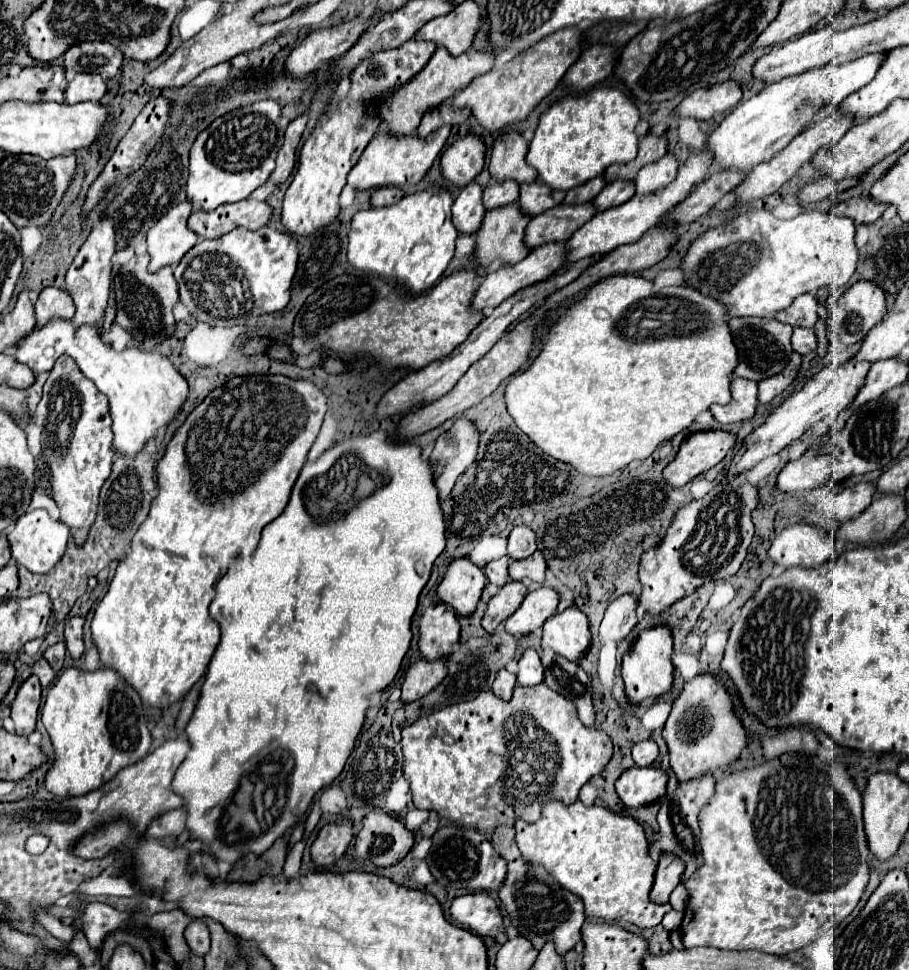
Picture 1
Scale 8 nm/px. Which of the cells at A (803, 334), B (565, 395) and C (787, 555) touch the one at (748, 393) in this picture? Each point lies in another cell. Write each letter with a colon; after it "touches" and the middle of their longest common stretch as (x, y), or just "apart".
A: apart
B: touches (731, 396)
C: apart

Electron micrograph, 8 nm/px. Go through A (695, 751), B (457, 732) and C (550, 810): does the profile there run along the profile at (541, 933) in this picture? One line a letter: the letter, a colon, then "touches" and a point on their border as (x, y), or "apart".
A: apart
B: touches (501, 826)
C: touches (548, 873)

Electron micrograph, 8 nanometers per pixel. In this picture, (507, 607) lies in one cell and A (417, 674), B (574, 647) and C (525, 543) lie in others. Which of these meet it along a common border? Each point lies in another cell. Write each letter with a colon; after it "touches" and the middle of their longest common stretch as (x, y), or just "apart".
A: apart
B: apart
C: apart

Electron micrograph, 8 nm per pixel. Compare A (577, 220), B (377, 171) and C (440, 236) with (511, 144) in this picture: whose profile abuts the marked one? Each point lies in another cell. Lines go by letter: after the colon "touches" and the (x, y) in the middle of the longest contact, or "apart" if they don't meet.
A: apart
B: apart
C: apart

